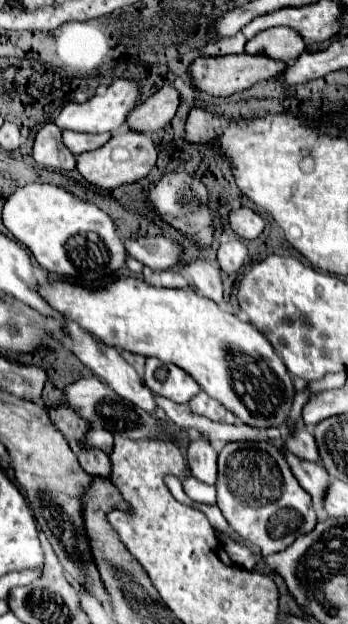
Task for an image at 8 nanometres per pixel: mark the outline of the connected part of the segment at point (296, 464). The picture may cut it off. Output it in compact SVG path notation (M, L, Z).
M287 451L287 461L291 465L291 471L299 479L301 487L313 497L315 507L323 507L323 491L327 491L327 483L331 483L331 477L323 465L307 463L297 459Z

